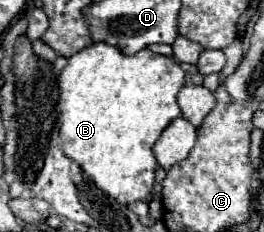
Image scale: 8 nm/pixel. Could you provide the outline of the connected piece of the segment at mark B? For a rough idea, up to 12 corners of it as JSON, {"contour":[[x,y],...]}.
{"contour":[[95,42],[59,74],[63,152],[145,200],[185,72]]}

